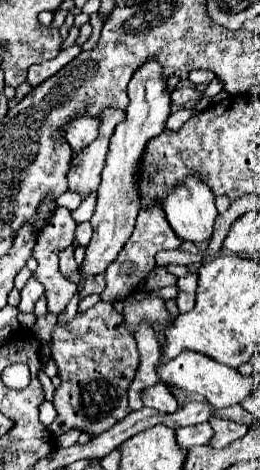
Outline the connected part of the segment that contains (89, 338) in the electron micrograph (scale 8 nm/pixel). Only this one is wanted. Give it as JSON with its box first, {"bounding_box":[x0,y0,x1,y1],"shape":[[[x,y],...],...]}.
{"bounding_box":[49,302,139,438],"shape":[[[97,302],[93,308],[75,314],[75,318],[71,318],[69,322],[57,322],[51,332],[51,352],[61,378],[61,386],[55,390],[53,400],[57,420],[49,426],[49,432],[53,436],[77,428],[95,438],[97,434],[103,434],[105,430],[113,428],[121,418],[125,418],[125,414],[131,412],[131,408],[127,406],[127,388],[133,382],[135,372],[139,368],[139,352],[133,334],[123,322],[123,314],[115,312],[113,304]]]}

